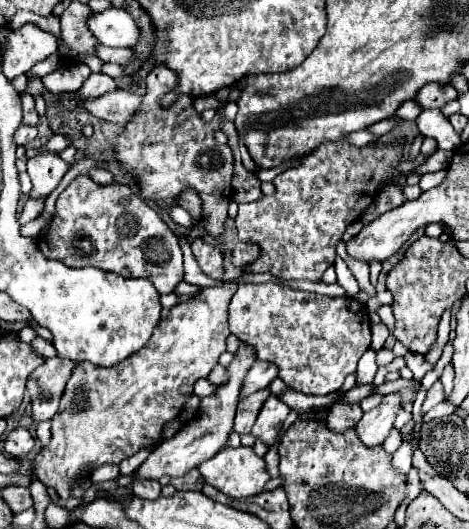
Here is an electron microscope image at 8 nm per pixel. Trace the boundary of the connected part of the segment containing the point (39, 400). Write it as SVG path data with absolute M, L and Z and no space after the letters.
M62 357L46 359L44 365L34 369L28 377L26 391L32 399L32 417L34 423L52 419L60 407L60 399L72 371L78 363Z

